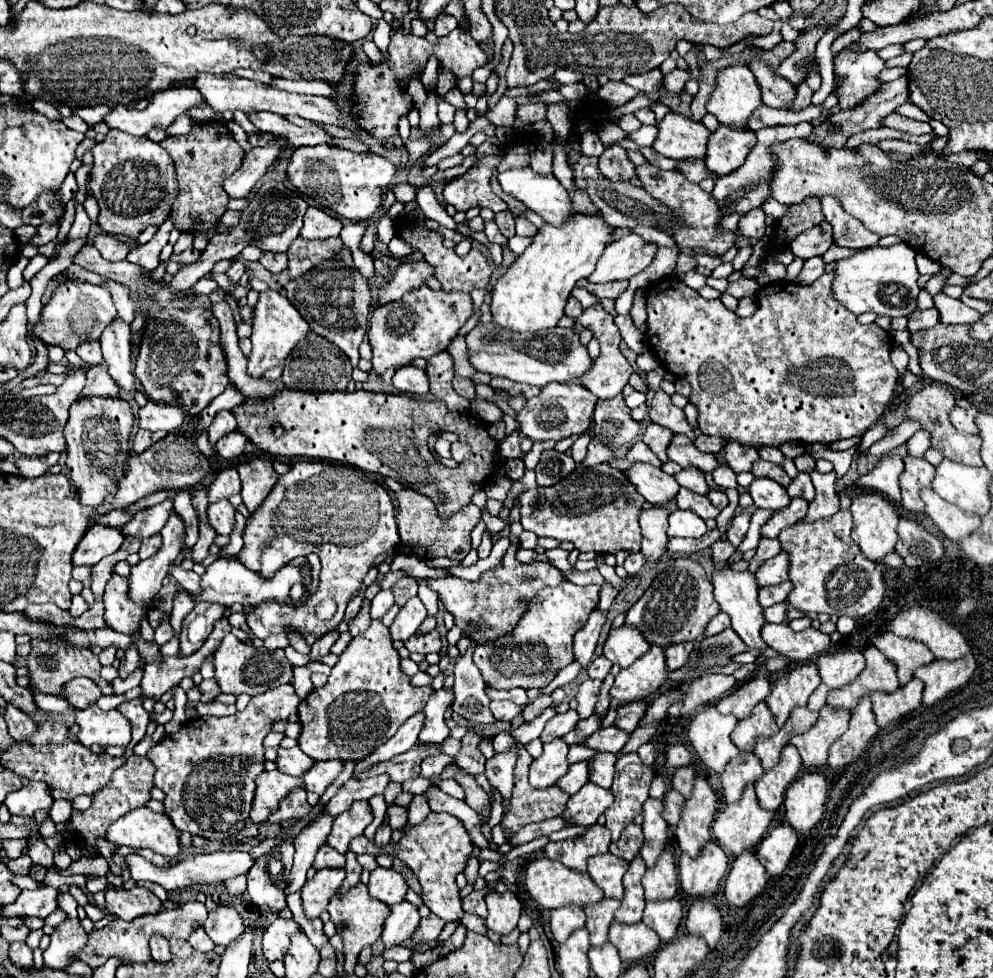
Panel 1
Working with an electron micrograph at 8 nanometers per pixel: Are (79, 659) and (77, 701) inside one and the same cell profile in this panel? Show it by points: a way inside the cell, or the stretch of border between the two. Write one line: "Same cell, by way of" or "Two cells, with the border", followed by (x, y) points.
Two cells, with the border (65, 697), (65, 686), (71, 680), (74, 680), (78, 677), (87, 677), (91, 680), (94, 680), (99, 685), (101, 692), (104, 692), (104, 695)

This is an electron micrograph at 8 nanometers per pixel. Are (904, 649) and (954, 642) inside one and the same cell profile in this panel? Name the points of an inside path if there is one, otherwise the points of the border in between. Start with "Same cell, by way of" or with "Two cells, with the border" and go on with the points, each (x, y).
Two cells, with the border (890, 631), (894, 635), (901, 636), (902, 639), (916, 640), (918, 643), (925, 644), (936, 659)

